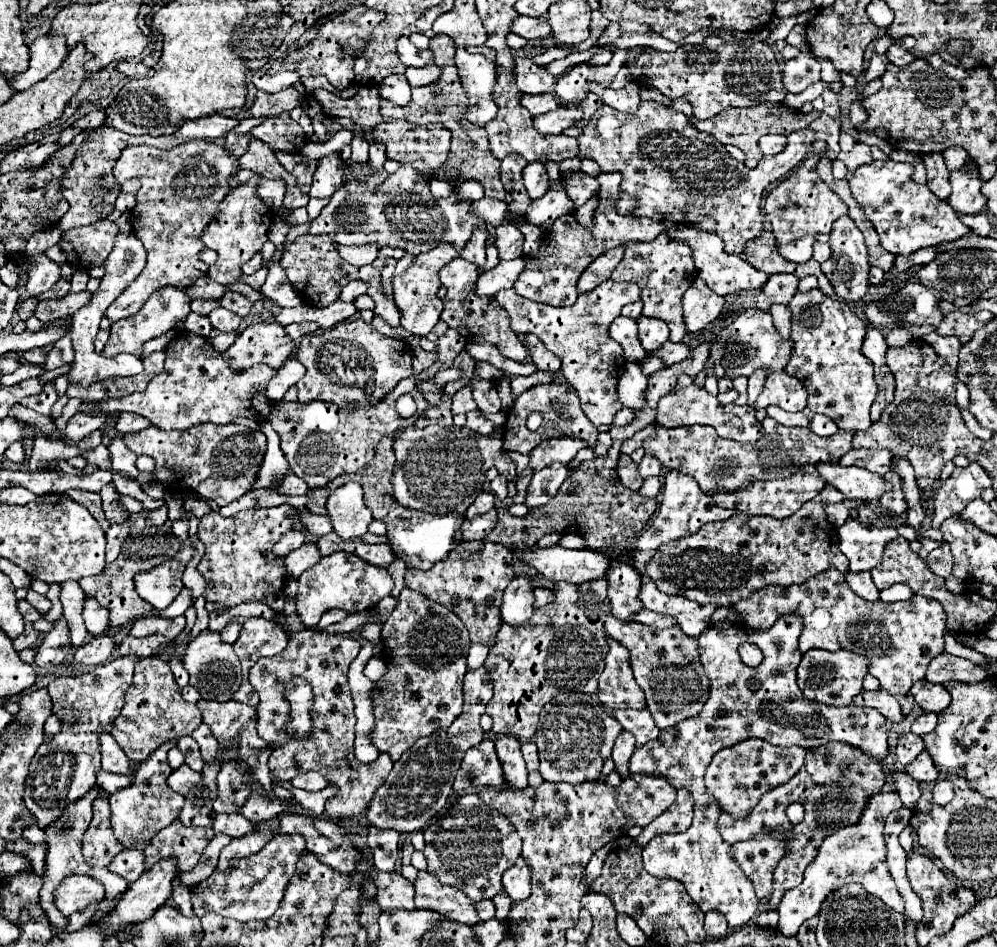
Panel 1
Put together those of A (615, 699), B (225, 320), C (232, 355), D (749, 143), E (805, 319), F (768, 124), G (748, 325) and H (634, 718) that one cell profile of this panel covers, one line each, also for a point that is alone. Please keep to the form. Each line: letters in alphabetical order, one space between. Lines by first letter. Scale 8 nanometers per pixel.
A
B
C
D F
E
G
H

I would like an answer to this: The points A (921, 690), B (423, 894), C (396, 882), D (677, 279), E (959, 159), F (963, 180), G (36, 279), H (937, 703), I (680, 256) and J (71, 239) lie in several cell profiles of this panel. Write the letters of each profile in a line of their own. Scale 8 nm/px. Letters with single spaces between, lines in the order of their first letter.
A H
B
C
D I
E
F
G
J

